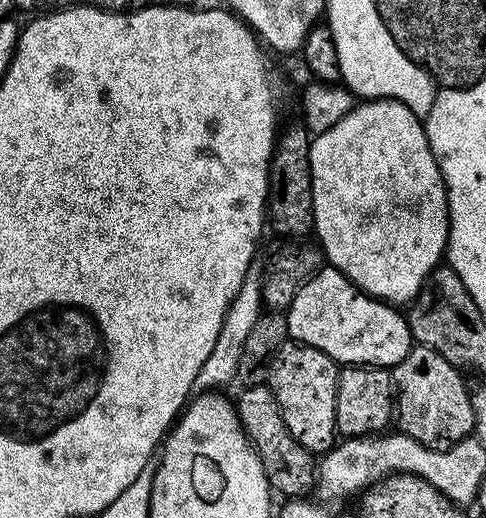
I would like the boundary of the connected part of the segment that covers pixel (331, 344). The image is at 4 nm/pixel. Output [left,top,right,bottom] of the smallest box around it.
[284,266,412,368]

